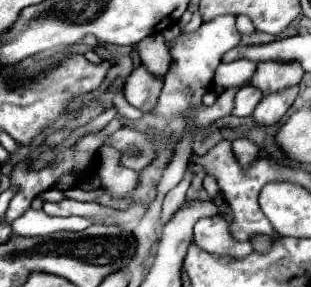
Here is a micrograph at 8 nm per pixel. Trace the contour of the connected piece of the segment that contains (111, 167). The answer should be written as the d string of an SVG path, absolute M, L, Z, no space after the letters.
M112 146L102 148L98 154L98 174L102 178L102 184L114 194L114 196L124 196L132 190L132 186L136 186L138 180L138 172L128 170L124 166L120 166L120 152L114 150Z

